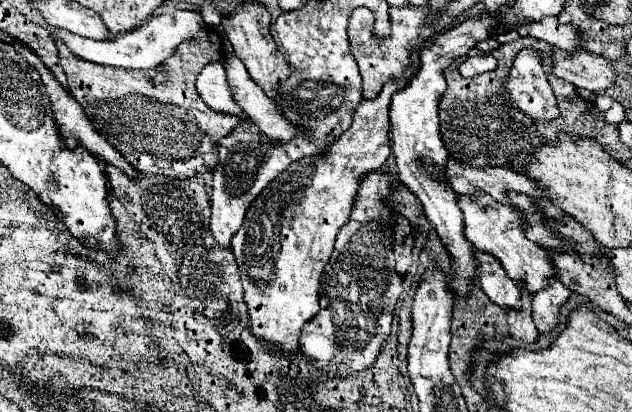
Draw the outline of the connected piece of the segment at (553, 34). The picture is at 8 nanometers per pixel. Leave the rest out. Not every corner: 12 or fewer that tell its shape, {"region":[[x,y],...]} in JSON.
{"region":[[558,17],[522,23],[494,36],[500,44],[536,37],[570,51],[580,49],[578,27]]}

